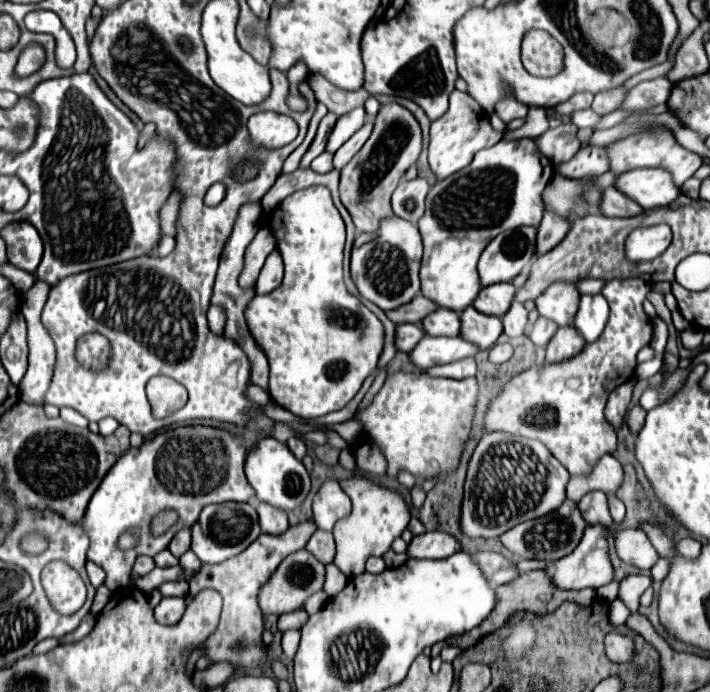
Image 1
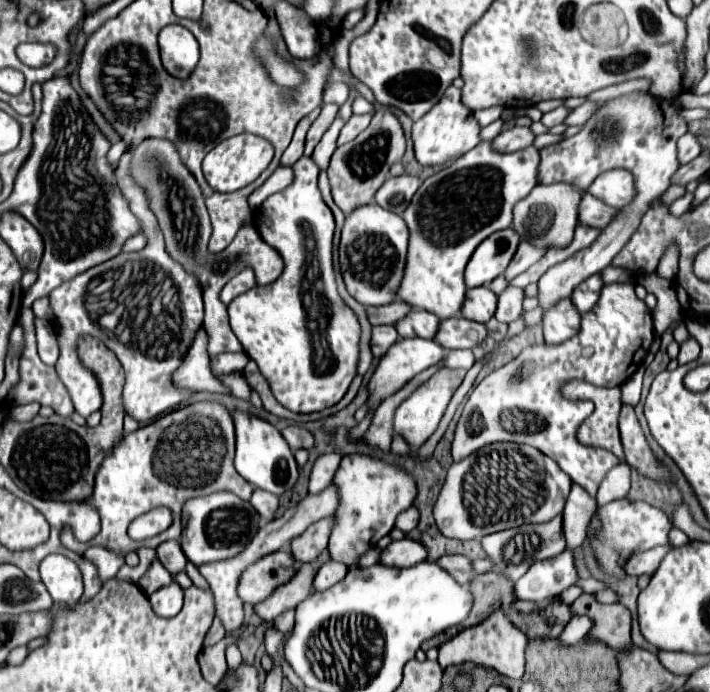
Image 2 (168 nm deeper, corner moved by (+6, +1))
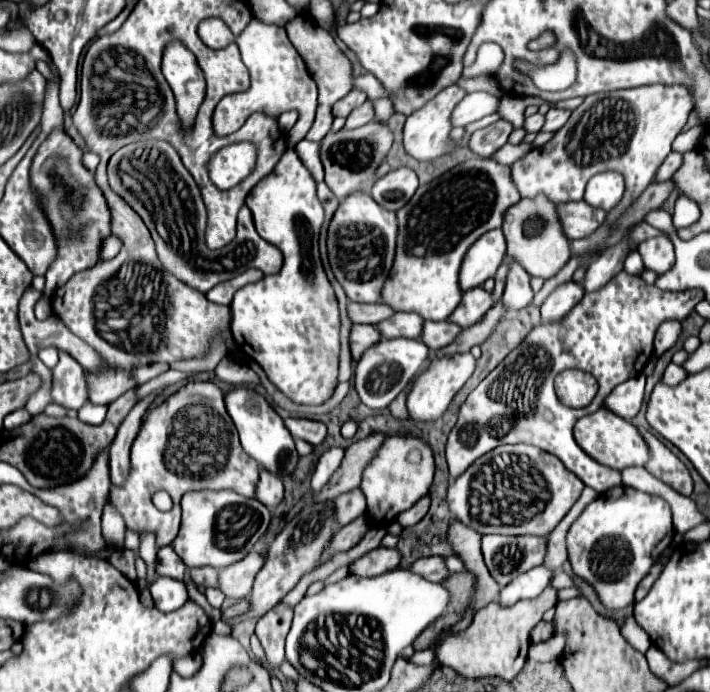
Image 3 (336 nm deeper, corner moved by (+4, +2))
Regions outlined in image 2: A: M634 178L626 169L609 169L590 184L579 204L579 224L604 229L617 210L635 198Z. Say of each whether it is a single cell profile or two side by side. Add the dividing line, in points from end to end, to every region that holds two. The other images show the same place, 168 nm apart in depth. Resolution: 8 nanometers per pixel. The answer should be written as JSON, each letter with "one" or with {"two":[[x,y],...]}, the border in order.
{"A":{"two":[[587,192],[602,200],[617,209]]}}

